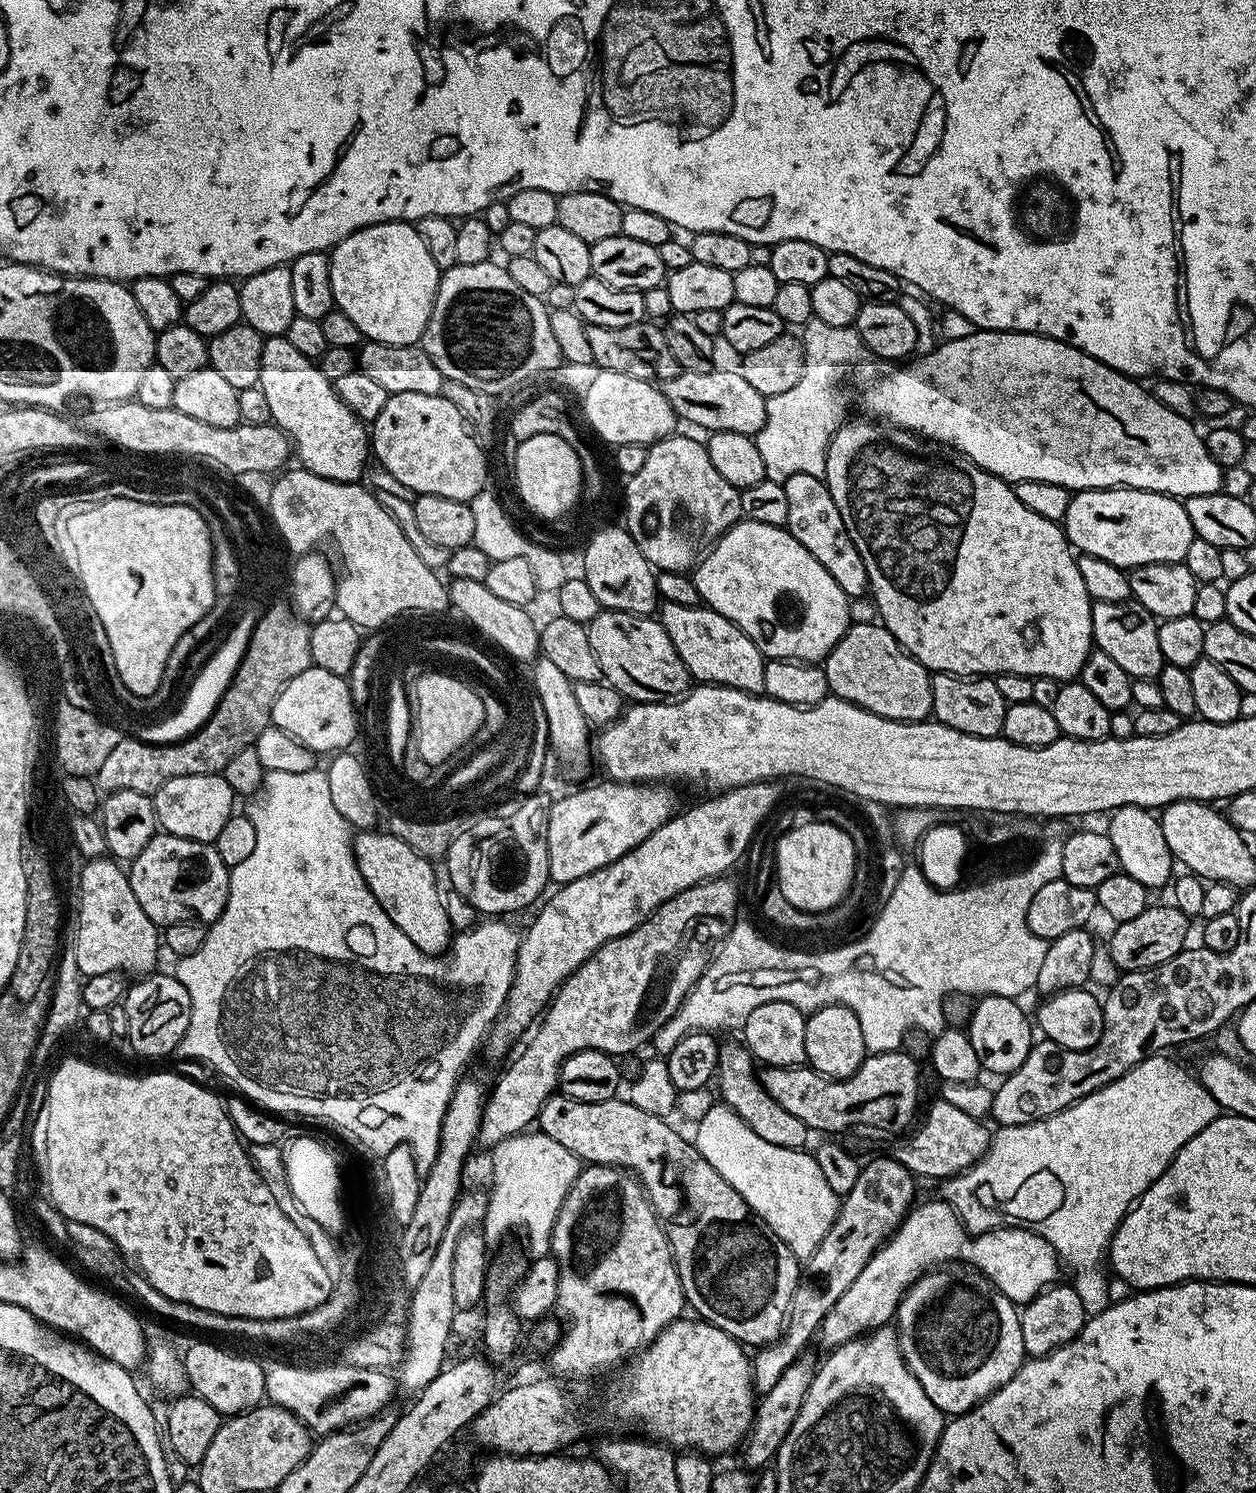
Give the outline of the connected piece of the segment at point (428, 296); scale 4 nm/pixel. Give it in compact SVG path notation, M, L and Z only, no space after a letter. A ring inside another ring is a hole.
M391 220L374 226L366 226L350 234L341 244L331 249L330 286L334 290L334 305L346 318L358 326L361 337L378 344L414 344L424 339L424 331L430 322L436 291L440 285L442 270L434 266L426 250L426 242L418 238L415 227L403 220Z

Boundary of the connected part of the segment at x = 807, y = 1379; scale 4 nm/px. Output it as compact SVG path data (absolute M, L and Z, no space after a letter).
M808 1354L801 1355L790 1366L786 1366L786 1372L782 1378L778 1378L778 1383L759 1397L756 1414L752 1418L752 1431L748 1433L742 1448L749 1469L763 1469L775 1461L777 1450L782 1446L786 1434L790 1434L790 1426L794 1426L794 1418L798 1418L798 1410L802 1410L802 1402L810 1390L812 1379L816 1377L817 1367L817 1361L812 1361Z

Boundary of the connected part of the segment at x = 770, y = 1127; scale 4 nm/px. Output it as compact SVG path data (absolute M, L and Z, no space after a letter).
M736 1042L736 1044L728 1045L725 1043L721 1047L718 1084L719 1080L719 1099L734 1109L738 1118L742 1118L742 1122L746 1122L746 1126L750 1126L754 1130L754 1134L758 1134L758 1138L766 1138L766 1142L774 1142L774 1146L783 1148L803 1149L807 1145L804 1143L807 1142L808 1136L810 1137L809 1128L801 1120L794 1118L794 1114L782 1110L782 1106L778 1106L778 1102L774 1102L774 1098L770 1098L770 1094L766 1094L766 1090L760 1085L754 1057L743 1043Z

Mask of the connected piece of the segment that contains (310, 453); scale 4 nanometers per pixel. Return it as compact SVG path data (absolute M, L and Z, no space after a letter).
M269 336L262 346L262 366L260 367L260 383L258 385L262 394L266 394L272 423L288 437L291 451L298 459L299 467L306 472L312 472L315 476L321 476L327 480L337 480L343 484L350 484L361 479L364 472L364 463L370 460L370 432L365 421L360 420L338 398L336 385L322 374L322 370L313 361L308 360L290 342L282 336Z

